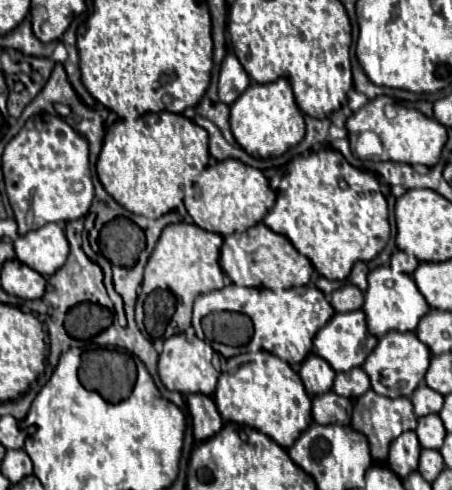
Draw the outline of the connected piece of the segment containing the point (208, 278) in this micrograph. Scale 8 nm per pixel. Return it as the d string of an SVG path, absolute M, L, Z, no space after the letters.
M172 223L164 227L146 263L144 281L142 281L142 291L146 295L156 289L166 289L176 297L176 313L170 317L162 337L170 337L174 333L186 331L191 326L194 299L200 293L208 293L224 285L224 273L220 267L220 247L222 247L222 237L218 233L204 231L194 223Z

